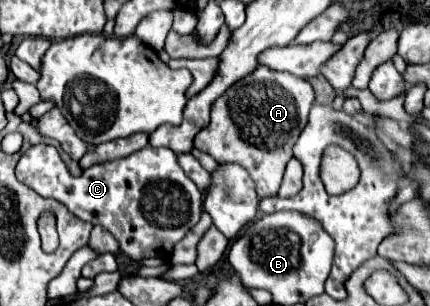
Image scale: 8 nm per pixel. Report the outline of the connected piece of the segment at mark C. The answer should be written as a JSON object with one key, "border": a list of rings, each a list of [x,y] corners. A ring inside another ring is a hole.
{"border":[[[37,144],[21,156],[17,178],[39,196],[63,202],[77,218],[107,228],[119,240],[121,252],[133,262],[149,256],[169,256],[173,244],[177,244],[189,228],[197,224],[203,212],[203,194],[185,176],[175,160],[175,152],[169,148],[145,146],[131,156],[99,162],[93,168],[83,170],[79,178],[73,178],[53,146]]]}

